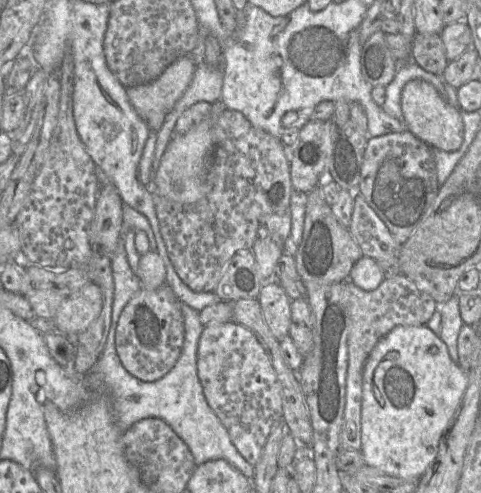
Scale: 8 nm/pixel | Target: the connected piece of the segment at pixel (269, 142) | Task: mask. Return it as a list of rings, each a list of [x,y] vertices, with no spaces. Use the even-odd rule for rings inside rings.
[[[226,109],[219,116],[217,122],[212,127],[212,142],[213,142],[213,159],[212,166],[207,175],[207,184],[209,186],[209,193],[201,200],[190,205],[182,205],[160,196],[153,192],[154,204],[157,218],[160,226],[160,233],[167,248],[168,257],[174,267],[175,272],[182,280],[182,282],[192,291],[197,293],[213,292],[215,291],[221,275],[231,258],[238,252],[251,250],[255,241],[257,231],[262,222],[271,214],[277,212],[288,212],[290,206],[290,199],[292,193],[292,183],[290,176],[290,163],[285,153],[280,138],[274,137],[264,130],[252,125],[242,113],[236,110]]]

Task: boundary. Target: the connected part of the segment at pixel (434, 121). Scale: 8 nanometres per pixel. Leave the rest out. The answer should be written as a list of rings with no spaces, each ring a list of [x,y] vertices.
[[[420,79],[406,83],[401,94],[401,109],[406,129],[429,146],[446,152],[454,152],[461,147],[464,137],[462,116],[442,99],[431,84]]]

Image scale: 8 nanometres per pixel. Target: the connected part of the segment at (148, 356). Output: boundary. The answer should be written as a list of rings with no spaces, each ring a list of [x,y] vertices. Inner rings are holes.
[[[165,284],[155,290],[141,288],[122,310],[115,332],[116,353],[124,369],[140,381],[157,381],[176,364],[185,333],[180,302]]]

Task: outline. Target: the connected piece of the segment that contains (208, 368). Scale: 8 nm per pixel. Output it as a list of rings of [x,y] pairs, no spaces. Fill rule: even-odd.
[[[234,321],[209,324],[204,327],[199,339],[197,372],[209,407],[227,430],[238,452],[254,467],[273,425],[282,420],[281,386],[268,355],[248,328]]]

